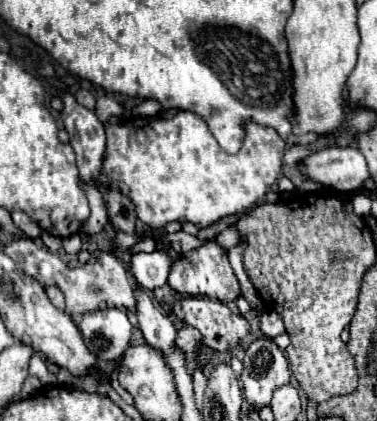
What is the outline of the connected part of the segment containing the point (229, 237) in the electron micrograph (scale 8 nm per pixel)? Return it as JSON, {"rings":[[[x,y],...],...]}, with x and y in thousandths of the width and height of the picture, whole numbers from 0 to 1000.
{"rings":[[[605,539],[599,549],[589,549],[589,553],[573,563],[573,577],[589,582],[589,591],[599,591],[599,601],[605,601],[615,587],[626,587],[631,572],[637,572],[637,558],[626,553],[621,539]]]}

